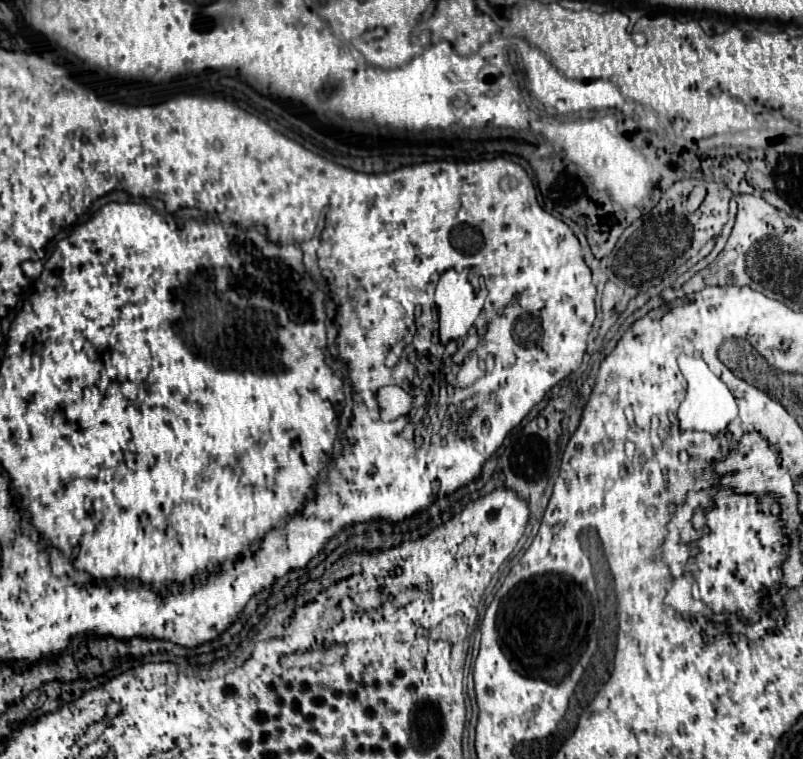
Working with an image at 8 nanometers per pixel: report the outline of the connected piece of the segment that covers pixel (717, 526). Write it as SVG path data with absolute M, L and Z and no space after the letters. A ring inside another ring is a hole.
M727 488L717 492L715 498L715 508L707 514L695 512L693 516L693 526L697 532L701 532L705 526L711 528L711 534L705 534L697 546L699 546L699 556L691 560L687 566L695 576L693 584L693 596L707 602L713 612L731 612L731 614L741 614L745 620L755 622L759 620L759 602L765 596L767 588L777 584L781 578L781 562L785 560L785 540L781 536L781 526L783 522L777 518L779 504L777 500L765 498L757 500L755 496L737 496L731 494Z

